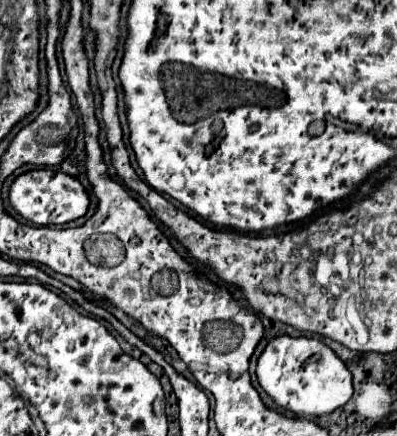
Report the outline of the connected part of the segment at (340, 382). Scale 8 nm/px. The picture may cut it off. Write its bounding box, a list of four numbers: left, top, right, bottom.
[256,336,352,416]

